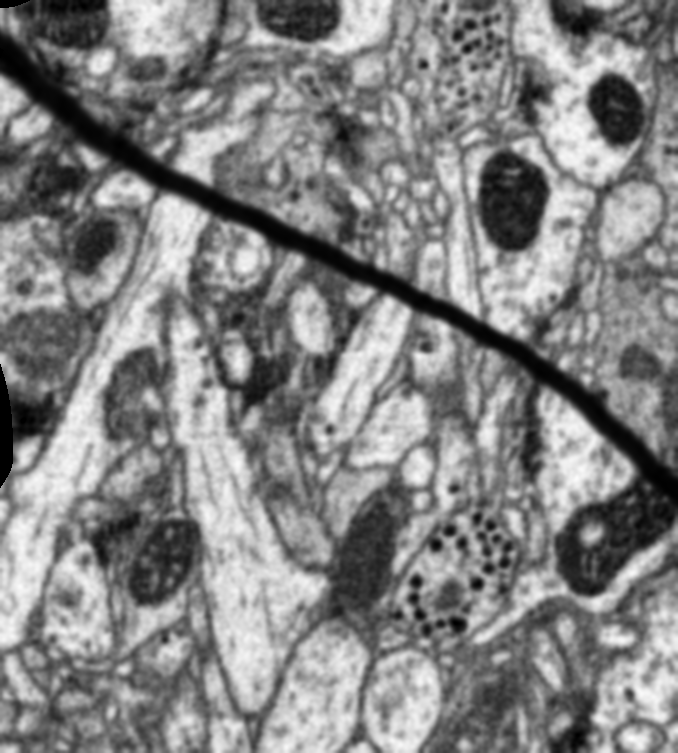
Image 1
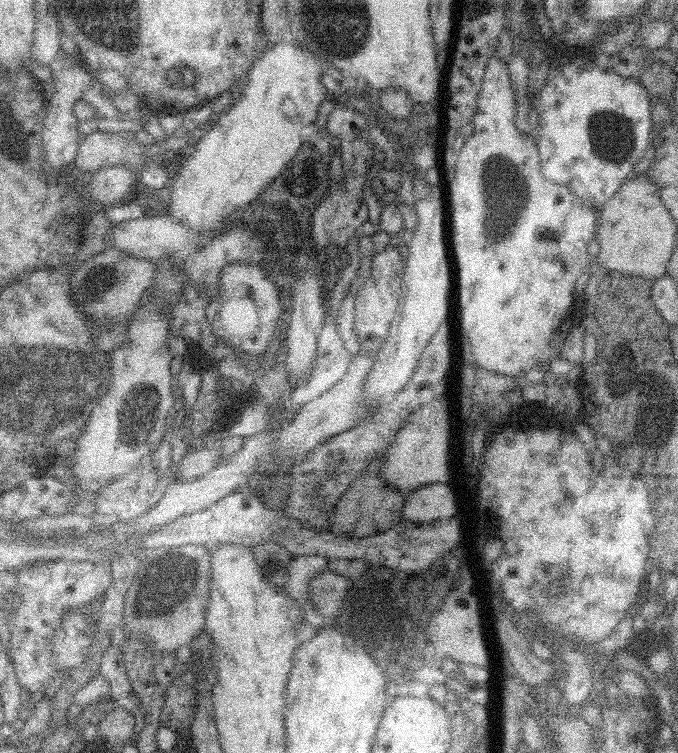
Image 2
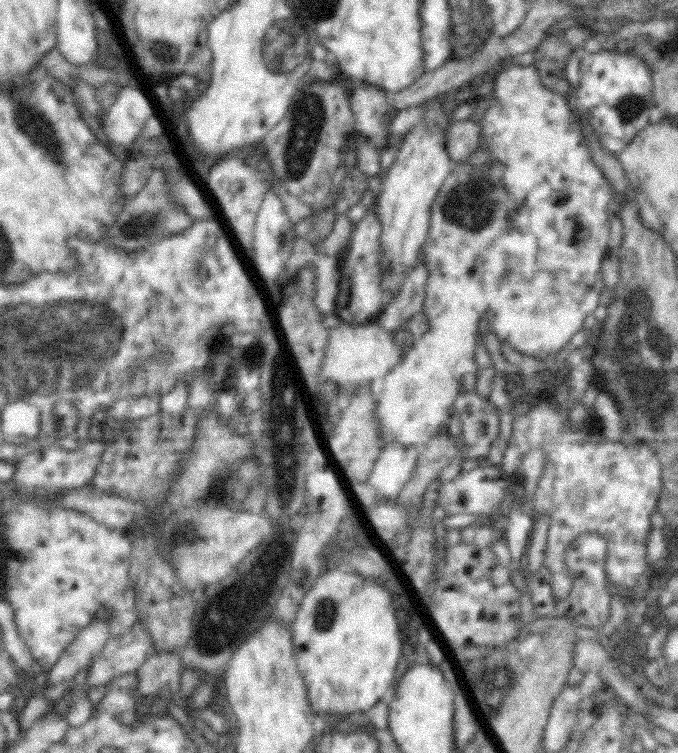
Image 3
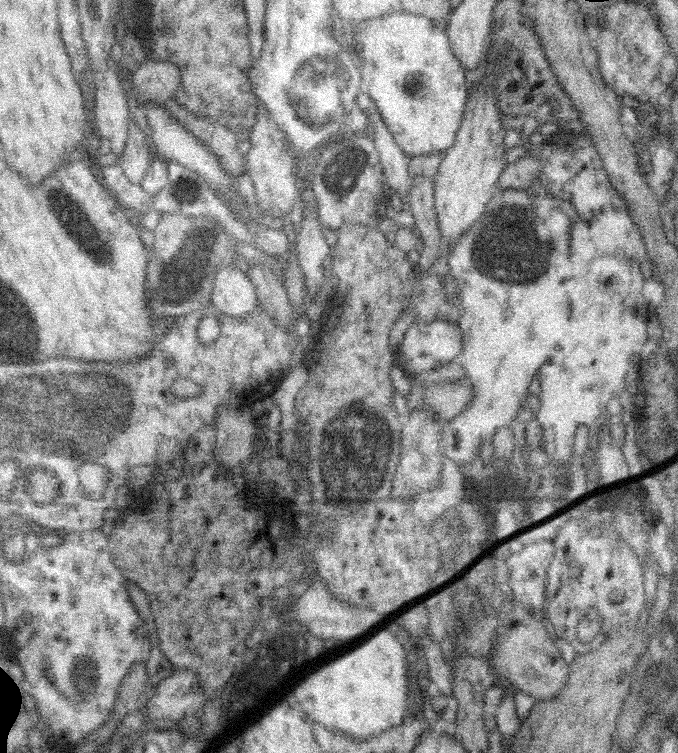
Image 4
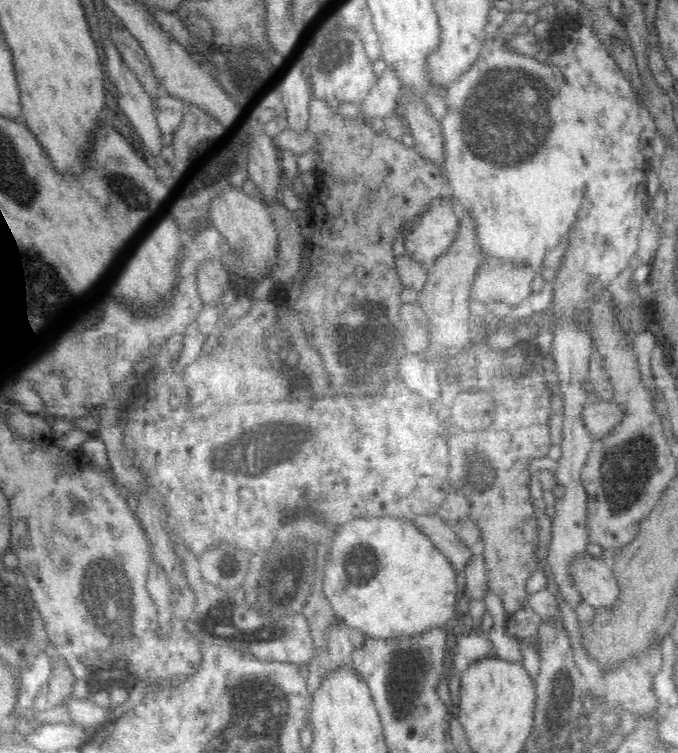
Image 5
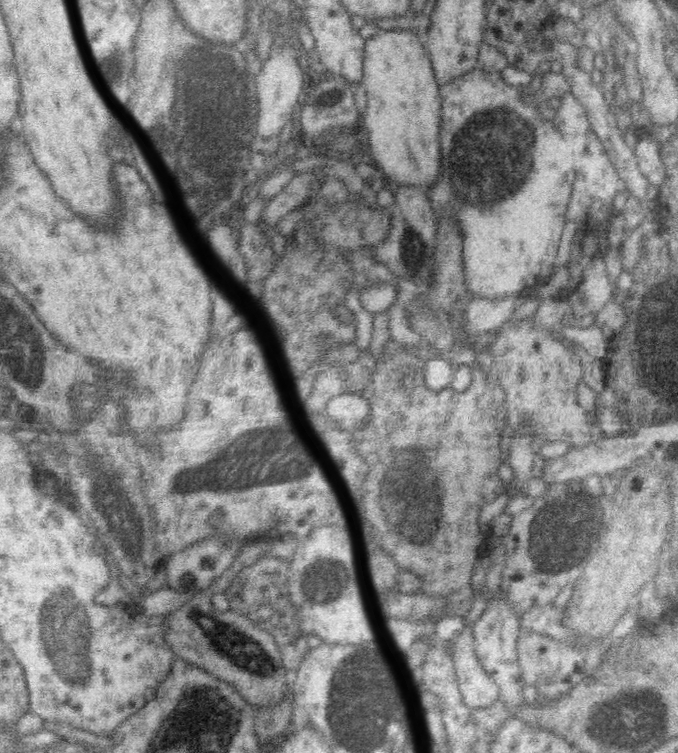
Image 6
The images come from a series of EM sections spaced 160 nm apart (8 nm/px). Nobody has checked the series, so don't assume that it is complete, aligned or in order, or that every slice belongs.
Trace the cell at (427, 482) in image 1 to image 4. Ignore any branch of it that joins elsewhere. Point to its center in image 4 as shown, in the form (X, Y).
(429, 507)

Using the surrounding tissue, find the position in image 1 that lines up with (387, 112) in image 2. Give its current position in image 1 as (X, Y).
(363, 94)

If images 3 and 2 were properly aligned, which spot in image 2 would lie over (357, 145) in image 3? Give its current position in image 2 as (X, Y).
(385, 170)

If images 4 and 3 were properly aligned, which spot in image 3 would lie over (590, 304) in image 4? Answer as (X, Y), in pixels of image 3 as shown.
(553, 246)

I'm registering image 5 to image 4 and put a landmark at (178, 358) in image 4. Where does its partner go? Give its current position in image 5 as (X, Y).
(172, 263)

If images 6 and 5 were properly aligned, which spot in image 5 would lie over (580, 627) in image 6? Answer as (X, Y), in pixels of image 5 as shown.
(650, 567)

